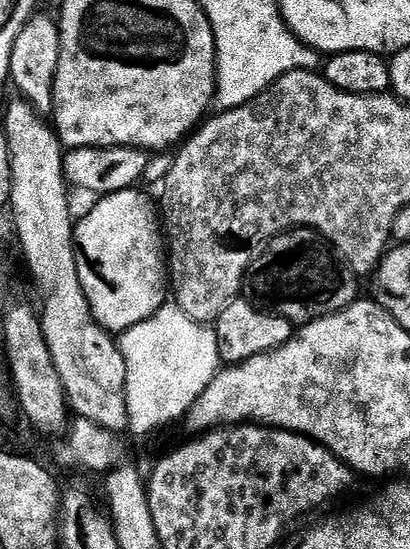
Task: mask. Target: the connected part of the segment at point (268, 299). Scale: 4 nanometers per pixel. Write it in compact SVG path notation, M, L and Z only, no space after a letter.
M294 229L272 238L255 257L250 267L244 272L242 297L252 302L258 309L276 313L293 323L307 323L329 317L335 313L343 313L347 305L358 299L356 293L357 274L353 273L343 260L334 252L331 245L311 229Z

